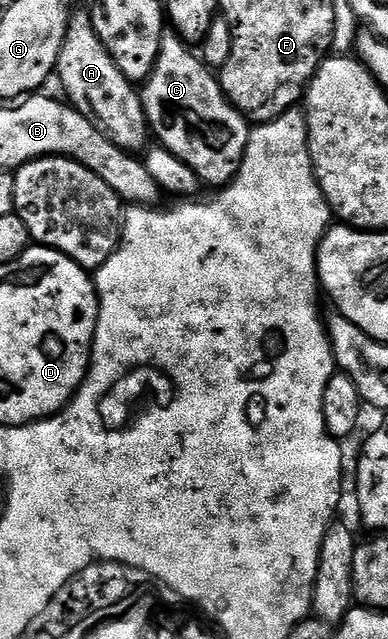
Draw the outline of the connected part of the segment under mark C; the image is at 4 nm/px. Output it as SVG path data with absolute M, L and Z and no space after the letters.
M165 35L163 42L160 43L156 65L143 85L140 101L144 104L144 113L148 119L151 135L155 139L157 136L160 139L157 141L163 147L182 162L186 162L186 166L190 166L190 170L194 170L194 174L198 174L198 178L205 185L227 186L232 183L240 163L244 161L244 151L248 145L250 131L249 121L245 120L242 113L224 96L220 81L214 75L213 69L209 68L179 36Z

